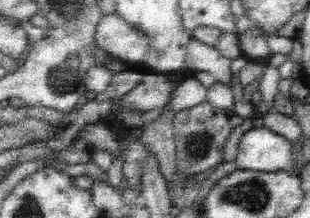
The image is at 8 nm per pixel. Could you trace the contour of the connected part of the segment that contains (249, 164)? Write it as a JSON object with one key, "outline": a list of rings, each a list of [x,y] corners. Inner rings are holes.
{"outline":[[[252,128],[240,140],[235,163],[240,170],[290,170],[292,143],[268,128]]]}

